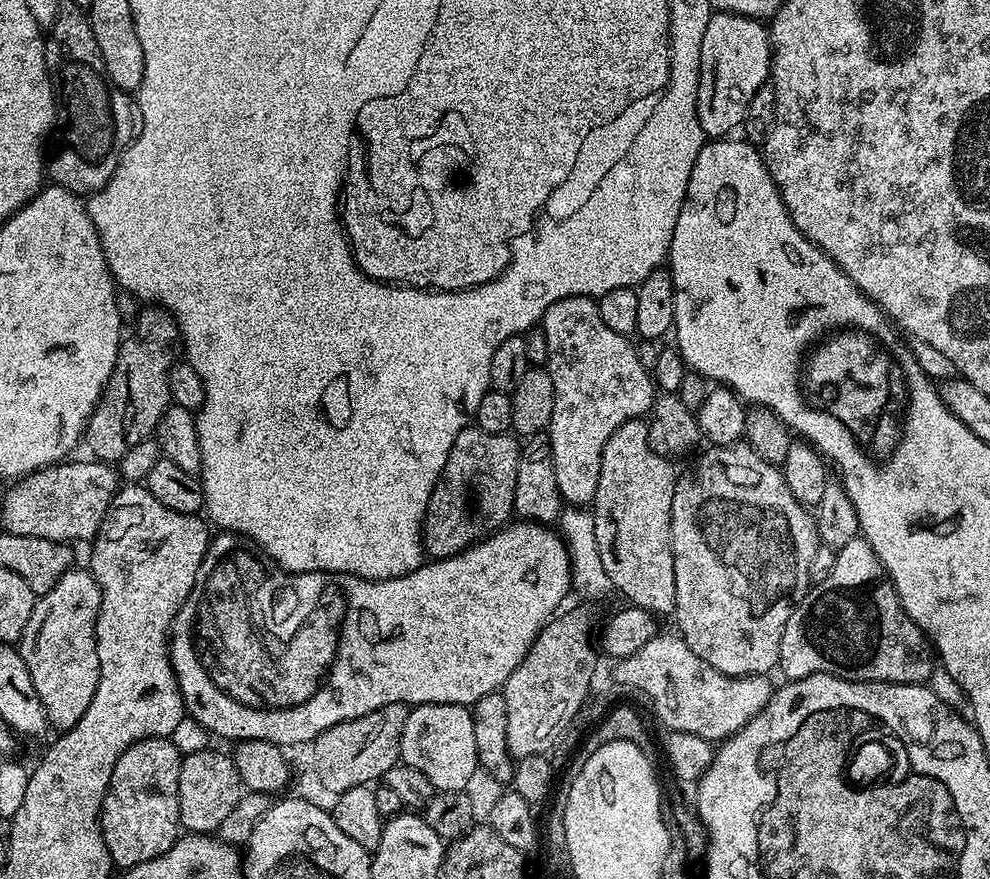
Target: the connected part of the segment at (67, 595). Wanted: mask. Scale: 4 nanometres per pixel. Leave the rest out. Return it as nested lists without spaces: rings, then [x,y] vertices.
[[[79,566],[73,567],[51,588],[47,594],[37,599],[34,610],[30,614],[30,622],[26,622],[26,630],[18,641],[20,657],[30,670],[30,682],[34,682],[34,690],[38,690],[38,698],[48,715],[49,725],[56,730],[73,728],[86,714],[86,706],[94,698],[94,690],[98,686],[100,667],[98,666],[98,646],[96,645],[96,619],[100,613],[100,587],[92,577],[91,571],[84,572]]]

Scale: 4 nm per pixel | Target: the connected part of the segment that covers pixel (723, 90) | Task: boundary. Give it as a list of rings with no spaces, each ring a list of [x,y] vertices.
[[[713,11],[710,22],[706,22],[706,35],[702,37],[702,66],[700,67],[700,77],[698,78],[698,122],[702,122],[702,130],[705,137],[708,138],[724,138],[743,125],[750,102],[754,98],[754,94],[758,94],[758,90],[765,87],[769,83],[770,73],[772,71],[772,53],[770,51],[770,32],[767,27],[759,20],[752,20],[748,16],[738,16],[729,12]]]

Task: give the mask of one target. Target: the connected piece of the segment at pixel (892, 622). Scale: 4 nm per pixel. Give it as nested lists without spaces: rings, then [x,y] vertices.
[[[855,536],[850,542],[846,542],[846,546],[838,549],[836,561],[834,562],[834,570],[830,570],[830,574],[826,574],[826,578],[822,578],[822,582],[812,584],[804,597],[800,599],[800,603],[796,605],[796,609],[790,614],[790,618],[786,622],[786,630],[782,630],[782,646],[780,647],[779,671],[785,672],[788,680],[801,680],[807,676],[814,674],[830,674],[837,676],[843,680],[881,680],[887,684],[924,684],[931,681],[932,670],[934,667],[934,648],[927,636],[920,627],[914,623],[906,614],[906,610],[900,605],[900,599],[896,593],[896,588],[891,582],[883,582],[879,584],[876,579],[885,575],[884,567],[880,565],[879,558],[874,554],[874,550],[866,543],[863,536]]]

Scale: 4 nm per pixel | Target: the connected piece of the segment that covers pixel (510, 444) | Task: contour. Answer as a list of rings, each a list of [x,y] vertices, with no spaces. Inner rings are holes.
[[[475,426],[462,429],[458,438],[454,438],[454,446],[450,446],[450,458],[446,458],[446,466],[438,478],[436,489],[430,494],[430,502],[424,515],[422,543],[425,553],[433,561],[439,562],[458,556],[509,523],[514,512],[514,482],[518,478],[520,450],[521,445],[515,435],[490,434]]]

